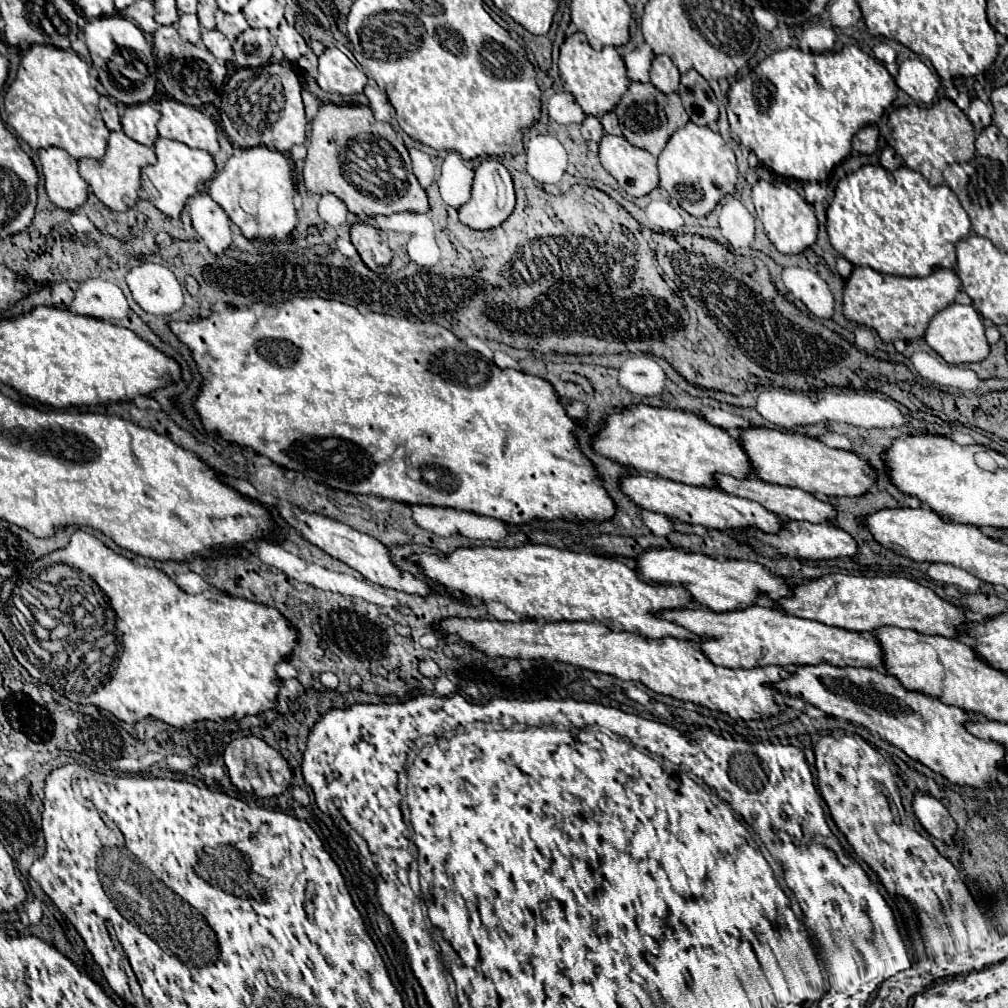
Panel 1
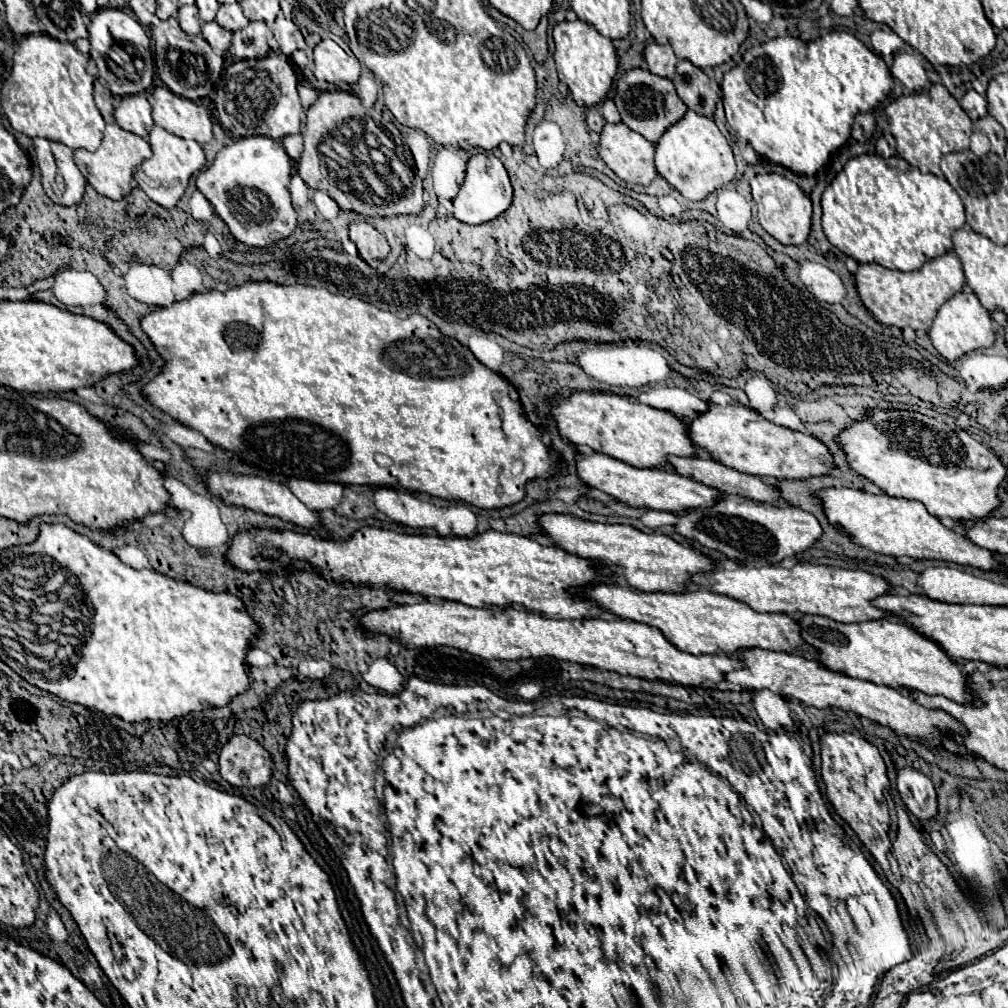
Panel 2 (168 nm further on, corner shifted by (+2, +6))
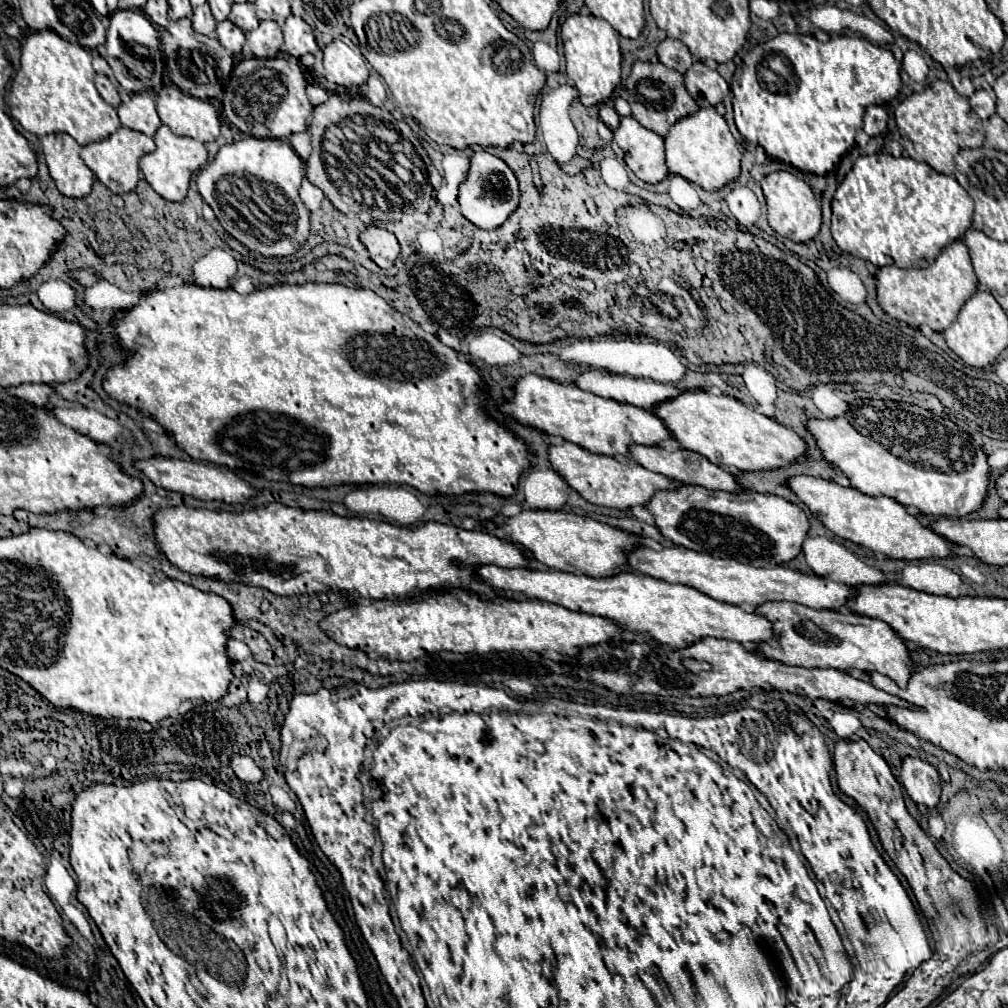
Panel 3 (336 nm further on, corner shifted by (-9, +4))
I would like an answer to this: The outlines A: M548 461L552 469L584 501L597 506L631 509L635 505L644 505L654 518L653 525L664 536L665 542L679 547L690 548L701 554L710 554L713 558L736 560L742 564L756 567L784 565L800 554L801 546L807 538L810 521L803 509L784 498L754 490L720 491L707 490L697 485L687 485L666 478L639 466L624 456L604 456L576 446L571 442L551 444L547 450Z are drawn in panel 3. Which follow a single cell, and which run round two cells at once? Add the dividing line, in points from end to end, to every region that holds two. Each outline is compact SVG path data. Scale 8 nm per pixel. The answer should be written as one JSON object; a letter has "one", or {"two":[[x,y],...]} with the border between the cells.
{"A":{"two":[[680,485],[673,488],[658,489],[644,505]]}}

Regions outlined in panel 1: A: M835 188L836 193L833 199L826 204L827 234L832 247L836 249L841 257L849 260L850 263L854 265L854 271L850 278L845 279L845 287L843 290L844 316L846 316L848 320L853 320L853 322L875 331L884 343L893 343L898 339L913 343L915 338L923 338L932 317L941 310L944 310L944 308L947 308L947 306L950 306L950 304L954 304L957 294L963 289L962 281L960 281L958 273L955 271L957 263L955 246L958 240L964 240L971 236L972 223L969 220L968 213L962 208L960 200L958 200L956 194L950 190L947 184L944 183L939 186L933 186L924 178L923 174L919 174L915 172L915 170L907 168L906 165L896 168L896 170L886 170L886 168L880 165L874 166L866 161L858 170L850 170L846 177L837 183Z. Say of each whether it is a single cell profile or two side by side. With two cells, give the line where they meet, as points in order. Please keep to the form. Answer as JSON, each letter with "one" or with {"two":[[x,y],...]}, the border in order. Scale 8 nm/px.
{"A":{"two":[[854,267],[866,266],[881,273],[903,276],[925,276],[938,267],[954,269]]}}

